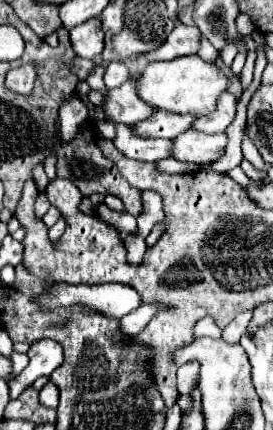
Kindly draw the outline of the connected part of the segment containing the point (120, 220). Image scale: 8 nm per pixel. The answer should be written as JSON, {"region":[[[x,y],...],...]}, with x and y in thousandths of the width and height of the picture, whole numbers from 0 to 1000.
{"region":[[[385,474],[355,479],[355,502],[407,521],[443,544],[443,553],[458,553],[458,544],[480,544],[502,530],[502,516],[473,493],[414,493]]]}

